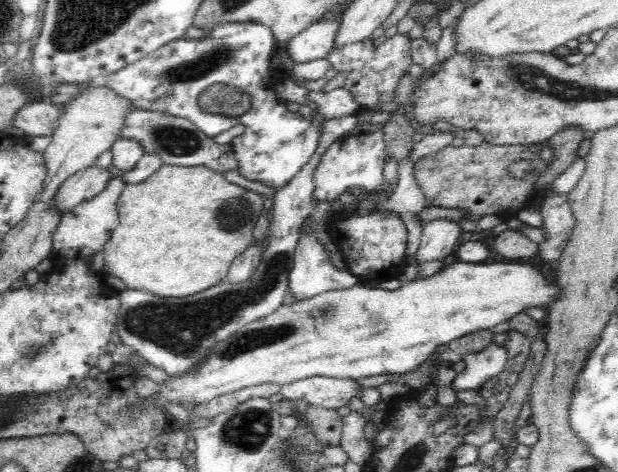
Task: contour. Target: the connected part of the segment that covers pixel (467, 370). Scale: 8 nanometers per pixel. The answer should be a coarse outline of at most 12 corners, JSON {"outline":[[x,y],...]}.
{"outline":[[491,343],[465,356],[452,387],[473,390],[507,363],[503,346]]}

